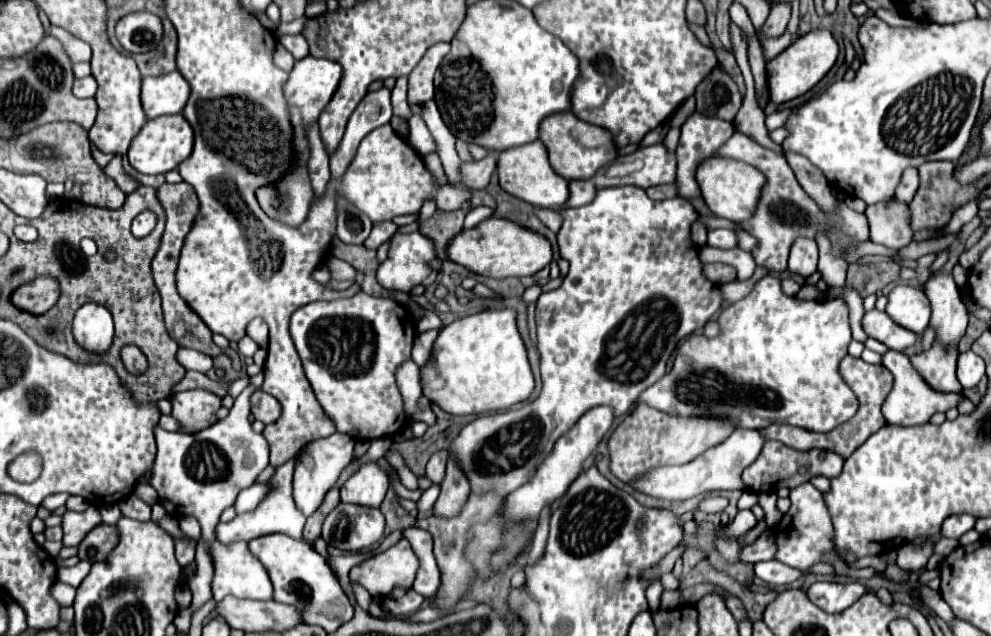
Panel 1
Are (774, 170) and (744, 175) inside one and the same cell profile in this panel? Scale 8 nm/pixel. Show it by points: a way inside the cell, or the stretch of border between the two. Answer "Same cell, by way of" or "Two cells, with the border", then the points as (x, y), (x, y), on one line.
Two cells, with the border (716, 154), (718, 157), (742, 160), (747, 164), (753, 165), (753, 168), (756, 168), (765, 175), (765, 185), (762, 187), (753, 217), (741, 224)

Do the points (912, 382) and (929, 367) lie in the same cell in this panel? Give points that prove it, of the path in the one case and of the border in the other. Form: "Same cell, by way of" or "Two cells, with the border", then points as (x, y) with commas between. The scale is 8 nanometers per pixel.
Two cells, with the border (910, 357), (913, 366), (918, 370), (918, 373), (921, 373), (921, 376), (925, 378), (931, 388), (938, 390), (940, 393), (962, 392)

